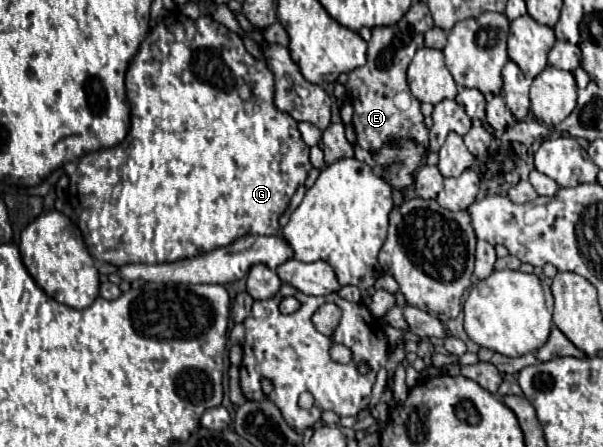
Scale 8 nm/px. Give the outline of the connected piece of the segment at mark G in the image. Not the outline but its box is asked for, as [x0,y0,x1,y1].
[78,16,312,266]

